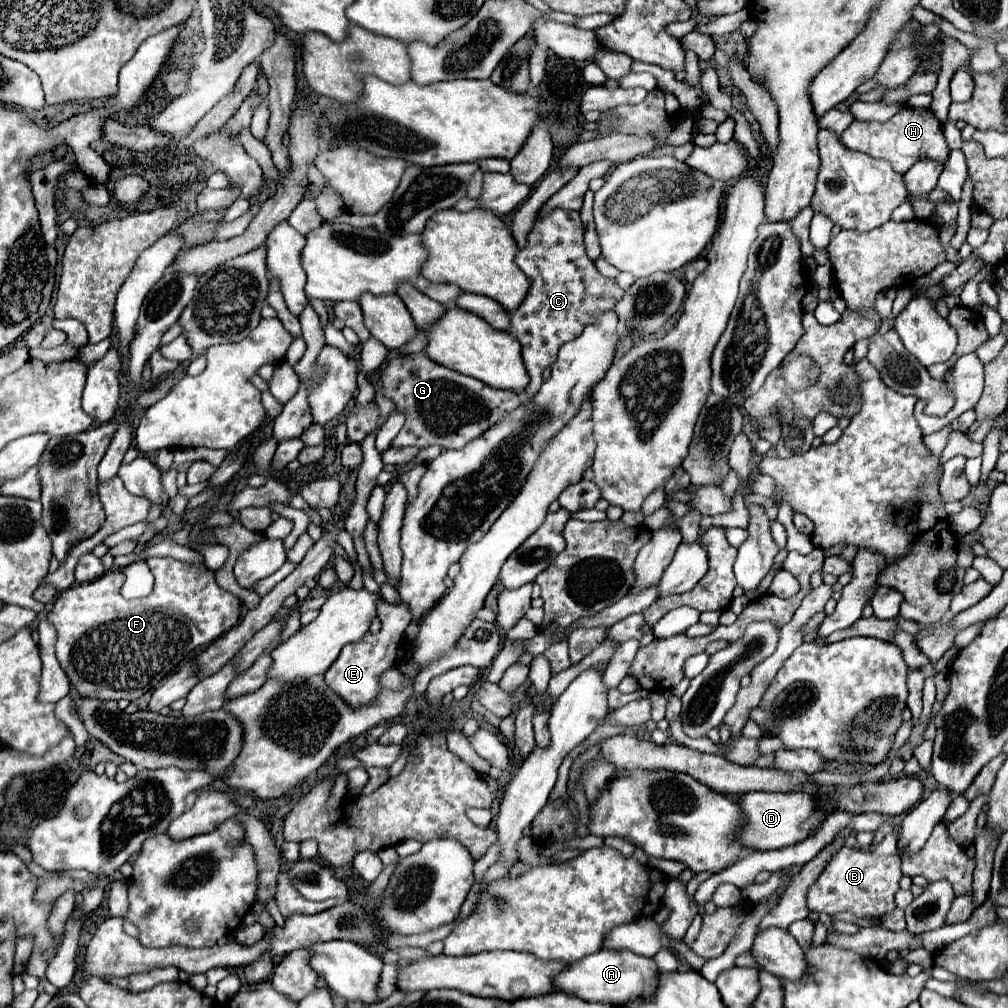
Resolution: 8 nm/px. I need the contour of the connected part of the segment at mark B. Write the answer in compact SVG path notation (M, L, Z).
M893 833L885 835L883 841L871 845L869 849L843 847L825 867L817 883L809 887L807 907L809 911L827 913L827 915L849 911L849 913L855 913L857 917L879 919L883 913L889 913L897 907L895 893L899 889L901 875L903 875L901 855L897 849L897 835Z

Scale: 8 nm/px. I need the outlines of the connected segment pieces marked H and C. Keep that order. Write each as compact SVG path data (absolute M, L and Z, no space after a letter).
M903 107L903 111L893 115L885 123L875 123L875 121L873 123L859 123L859 121L855 123L853 121L853 125L843 135L839 135L839 139L851 151L861 151L875 159L889 161L893 171L899 171L899 173L905 173L919 159L931 159L937 163L945 163L951 153L951 149L945 143L943 131L941 131L941 123L933 117L933 113L929 109Z
M555 209L539 217L527 237L527 247L517 253L515 263L531 279L527 297L511 315L511 331L521 343L523 363L531 379L523 391L525 401L531 401L531 397L539 391L543 371L555 363L559 347L579 337L587 323L603 311L613 309L625 295L615 279L603 277L595 269L593 261L587 259L585 253L581 217L567 209Z

